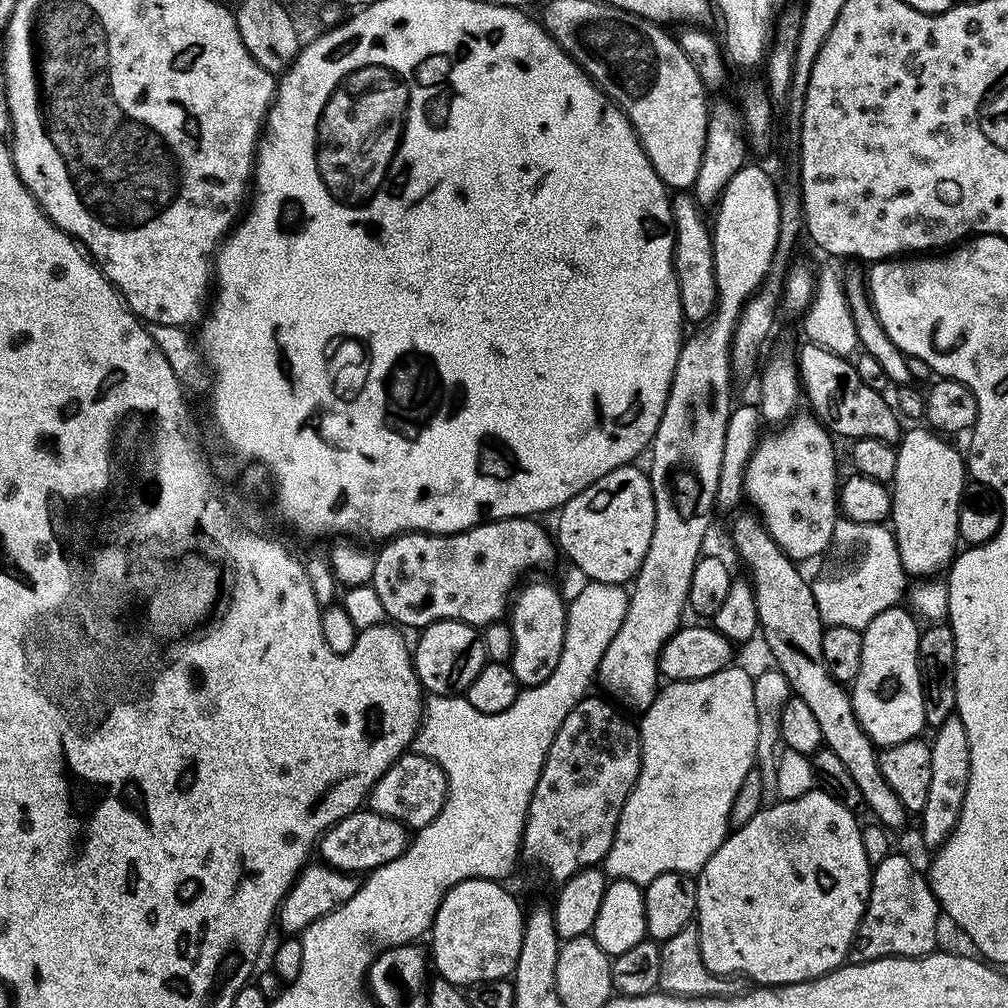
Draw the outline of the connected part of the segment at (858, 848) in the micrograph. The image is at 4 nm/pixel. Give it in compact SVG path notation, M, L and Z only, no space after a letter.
M823 790L761 808L746 826L725 836L695 877L700 953L706 970L721 978L737 972L760 986L797 984L824 976L849 959L872 892L872 870L862 846L861 821Z

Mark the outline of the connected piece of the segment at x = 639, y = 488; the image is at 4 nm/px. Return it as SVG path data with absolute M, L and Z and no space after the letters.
M637 466L616 468L572 496L559 509L558 548L588 575L589 581L627 585L640 571L654 534L654 494L649 473Z

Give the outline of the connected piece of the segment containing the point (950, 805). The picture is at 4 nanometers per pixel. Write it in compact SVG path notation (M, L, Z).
M953 714L931 733L930 743L930 794L926 798L924 811L919 813L920 832L929 850L935 850L946 842L958 822L962 802L966 798L966 786L970 778L970 742L966 726L962 726L959 716Z

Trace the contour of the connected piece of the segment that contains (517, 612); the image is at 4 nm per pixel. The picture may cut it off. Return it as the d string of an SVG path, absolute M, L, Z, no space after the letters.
M532 580L520 593L518 592L511 601L510 615L506 620L514 634L510 663L516 681L524 688L533 688L546 682L546 678L554 674L554 666L558 666L558 658L562 658L568 610L566 600L560 597L559 590L544 580Z

